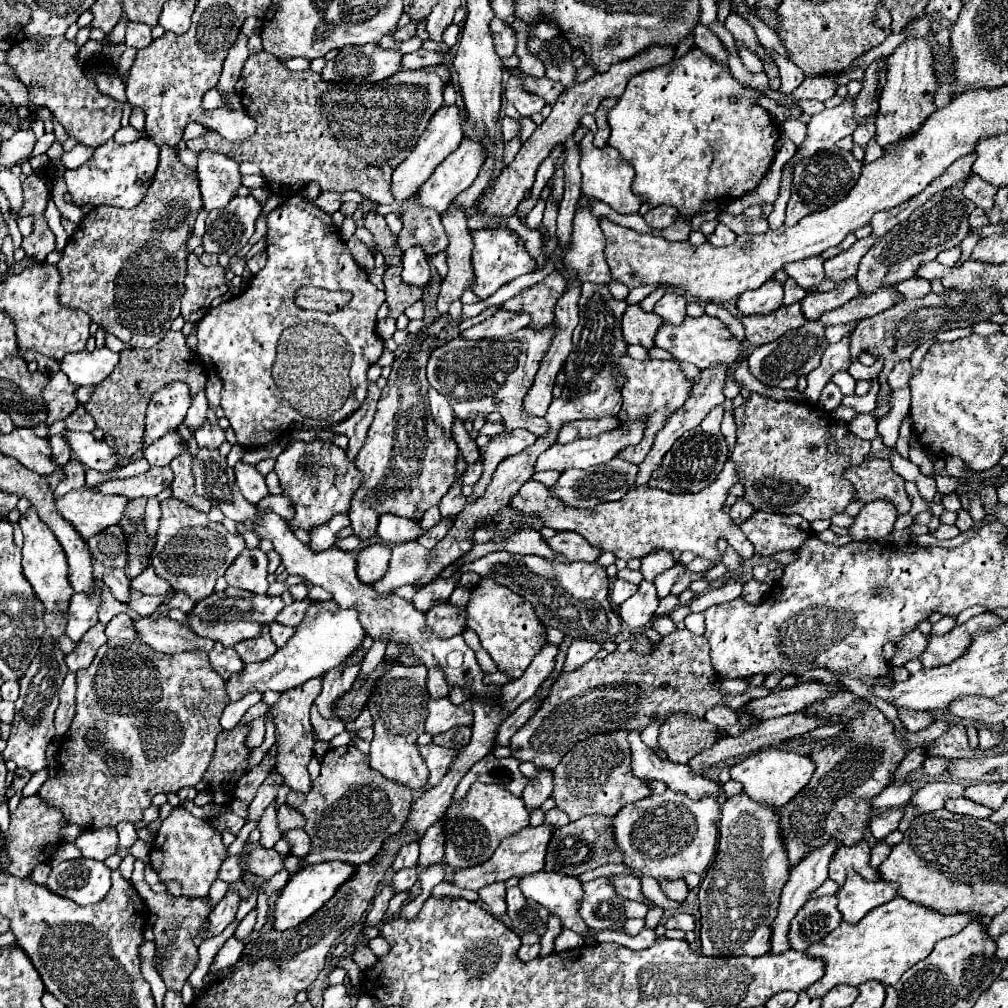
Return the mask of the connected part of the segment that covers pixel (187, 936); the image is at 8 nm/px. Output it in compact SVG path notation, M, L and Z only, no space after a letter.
M137 859L131 883L145 899L145 905L149 907L149 911L157 917L157 921L153 925L155 945L157 945L157 969L159 969L159 975L163 975L167 989L181 991L181 987L185 985L187 977L191 975L199 961L197 947L193 945L193 937L203 933L211 907L209 907L207 899L185 899L185 897L173 897L171 893L157 895L157 893L149 891L149 885L143 879L143 871L145 871L145 861Z

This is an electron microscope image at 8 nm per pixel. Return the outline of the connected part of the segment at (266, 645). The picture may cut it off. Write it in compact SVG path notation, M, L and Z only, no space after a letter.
M265 629L259 637L255 637L251 641L237 643L235 651L237 651L237 655L241 657L243 663L255 663L255 661L269 659L277 651L277 647L269 637L269 629Z

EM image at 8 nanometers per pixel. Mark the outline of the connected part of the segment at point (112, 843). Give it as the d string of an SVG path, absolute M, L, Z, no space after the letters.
M93 829L93 831L83 831L75 839L77 849L81 851L83 857L95 859L95 861L105 861L109 855L115 853L117 849L117 831L115 829Z

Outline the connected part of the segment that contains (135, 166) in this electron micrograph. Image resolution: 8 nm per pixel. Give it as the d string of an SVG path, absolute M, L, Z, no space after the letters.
M141 137L127 145L117 145L113 139L109 139L105 145L95 149L93 157L85 165L77 169L67 169L63 173L63 179L77 207L81 207L83 203L91 203L95 207L113 205L131 209L139 205L141 199L145 197L147 193L145 181L153 177L157 169L157 159L159 159L159 147L149 137Z

